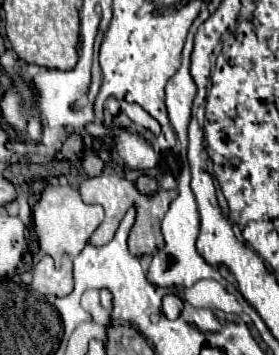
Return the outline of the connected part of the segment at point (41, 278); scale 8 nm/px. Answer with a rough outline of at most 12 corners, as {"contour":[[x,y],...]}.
{"contour":[[41,255],[31,287],[41,295],[65,297],[73,291],[71,263],[55,267]]}

